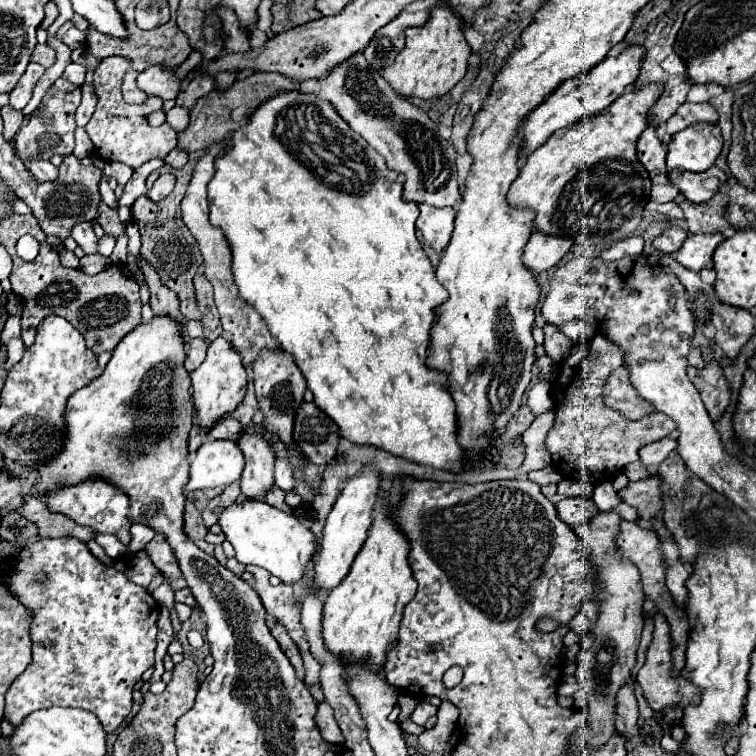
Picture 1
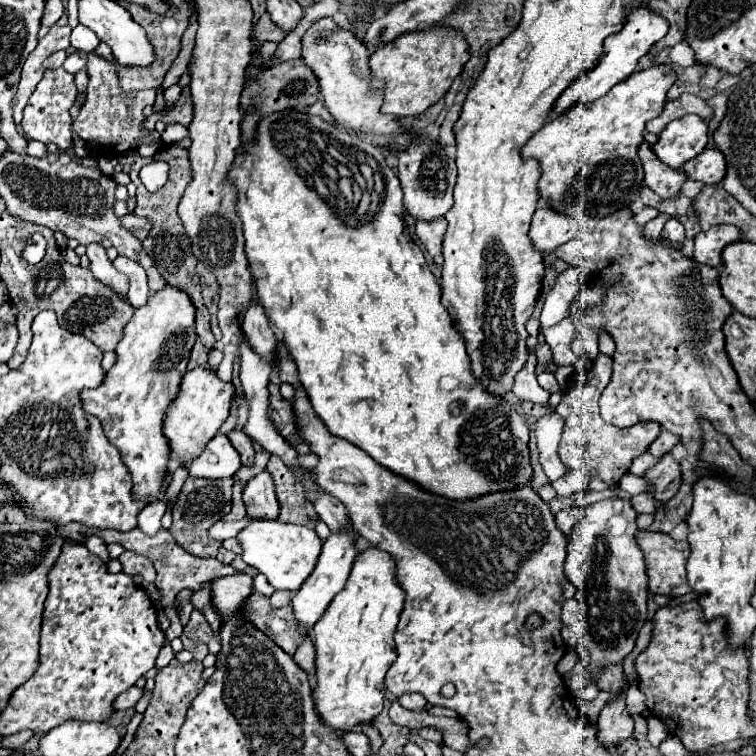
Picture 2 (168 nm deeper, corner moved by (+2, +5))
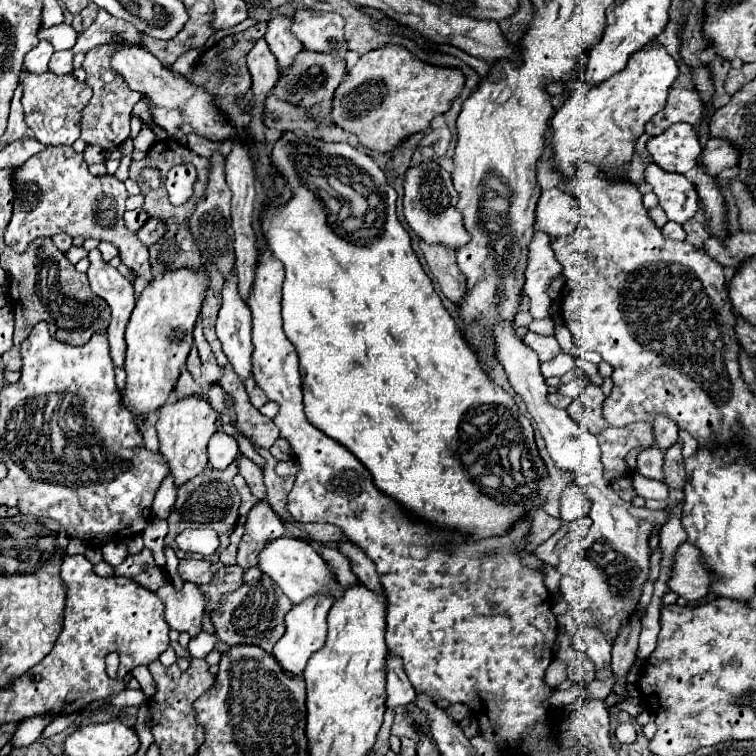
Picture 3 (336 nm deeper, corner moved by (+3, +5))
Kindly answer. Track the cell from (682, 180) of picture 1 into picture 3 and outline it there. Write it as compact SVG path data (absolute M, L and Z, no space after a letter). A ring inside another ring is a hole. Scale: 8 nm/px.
M710 138L702 150L700 164L706 166L710 176L718 176L722 170L732 168L738 164L740 150L724 138Z

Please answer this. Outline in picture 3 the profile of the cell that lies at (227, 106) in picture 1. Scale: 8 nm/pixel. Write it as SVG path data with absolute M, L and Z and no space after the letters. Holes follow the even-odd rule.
M300 52L292 64L292 68L278 80L274 86L274 96L280 100L286 100L290 104L298 104L304 108L310 108L314 104L320 104L324 100L330 100L338 84L342 82L346 74L346 62L336 60L334 56L322 56L318 52Z

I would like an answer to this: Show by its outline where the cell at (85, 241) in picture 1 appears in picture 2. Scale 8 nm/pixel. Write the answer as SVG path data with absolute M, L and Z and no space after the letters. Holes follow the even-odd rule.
M97 242L87 244L87 256L91 260L93 276L97 280L101 280L103 284L111 286L119 296L125 296L127 294L127 278L113 268L111 260L105 254L105 248L101 244L97 244Z

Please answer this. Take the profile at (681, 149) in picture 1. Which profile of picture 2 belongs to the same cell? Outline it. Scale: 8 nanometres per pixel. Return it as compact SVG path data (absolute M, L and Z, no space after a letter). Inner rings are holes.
M685 116L673 120L661 134L653 152L671 168L681 168L685 162L699 156L707 146L707 122L701 116Z

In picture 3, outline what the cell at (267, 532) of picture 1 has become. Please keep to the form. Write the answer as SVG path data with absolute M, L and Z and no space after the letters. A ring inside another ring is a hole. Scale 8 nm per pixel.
M282 536L280 540L272 540L258 556L258 566L264 574L268 574L280 588L282 592L292 600L292 604L300 604L310 596L318 596L318 594L330 594L334 598L342 596L342 588L340 584L334 580L328 564L324 560L320 560L320 556L316 554L316 550L312 546L308 546L302 540L296 538L288 538Z

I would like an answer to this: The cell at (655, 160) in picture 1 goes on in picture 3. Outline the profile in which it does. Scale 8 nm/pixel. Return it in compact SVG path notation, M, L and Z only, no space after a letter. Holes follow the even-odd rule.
M650 164L646 168L646 182L658 196L668 220L684 224L694 218L698 210L698 196L694 184L686 176L664 172L656 164Z

